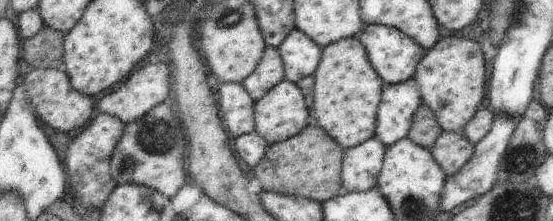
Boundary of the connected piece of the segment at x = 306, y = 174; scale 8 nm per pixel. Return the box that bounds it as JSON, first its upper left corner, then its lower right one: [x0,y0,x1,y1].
[254,126,345,203]

